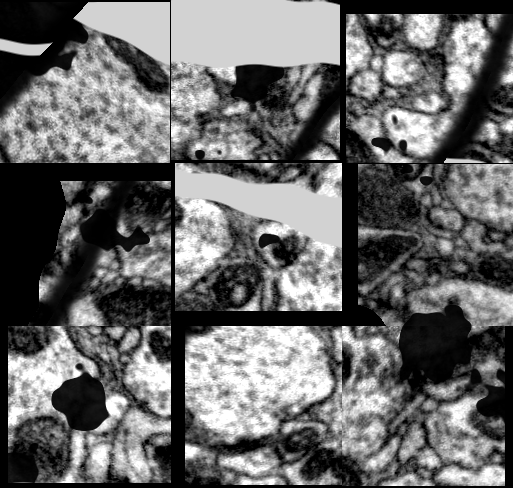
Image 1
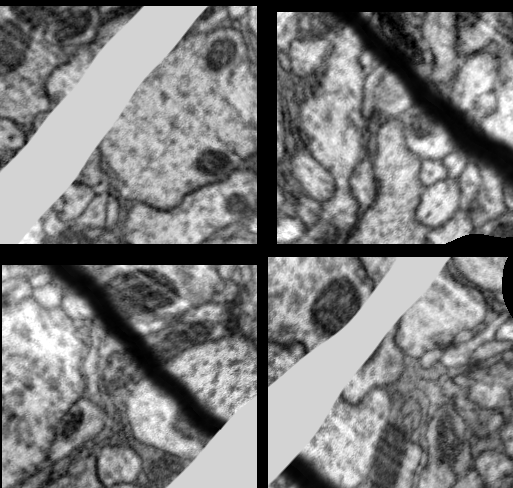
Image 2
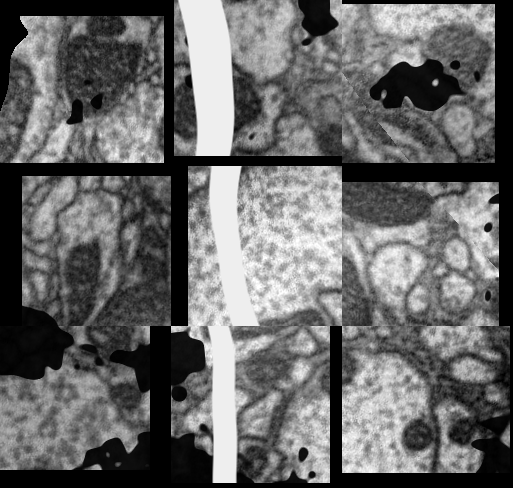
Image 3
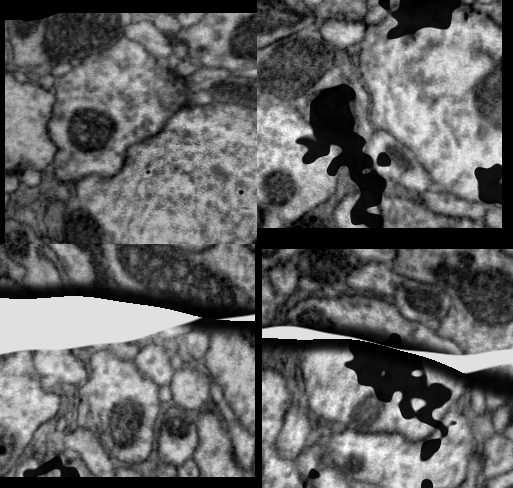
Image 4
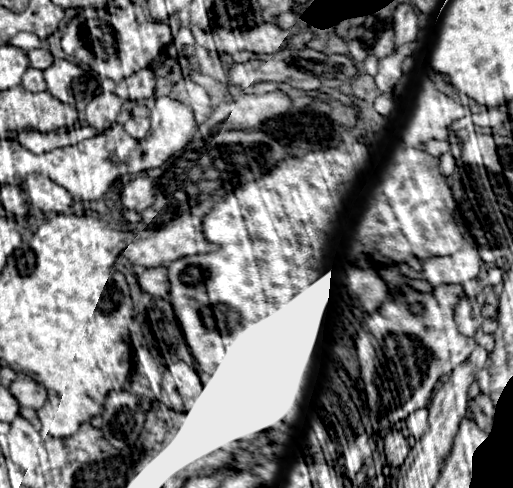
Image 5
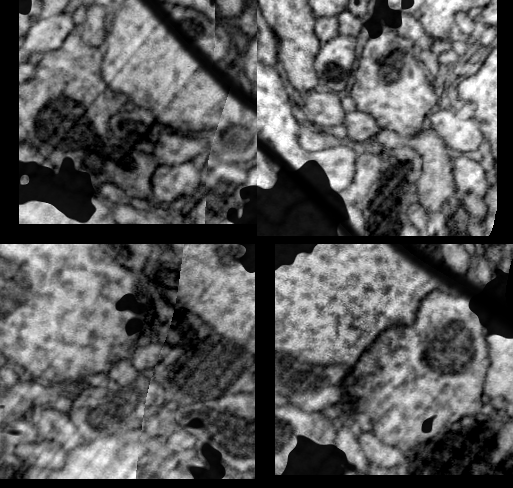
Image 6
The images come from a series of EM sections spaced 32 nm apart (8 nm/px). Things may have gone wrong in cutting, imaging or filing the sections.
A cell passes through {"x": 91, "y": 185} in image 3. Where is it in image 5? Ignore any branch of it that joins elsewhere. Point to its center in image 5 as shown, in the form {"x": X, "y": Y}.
{"x": 465, "y": 319}

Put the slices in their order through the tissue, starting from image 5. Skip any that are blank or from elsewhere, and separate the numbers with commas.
5, 4, 2, 6, 1, 3

